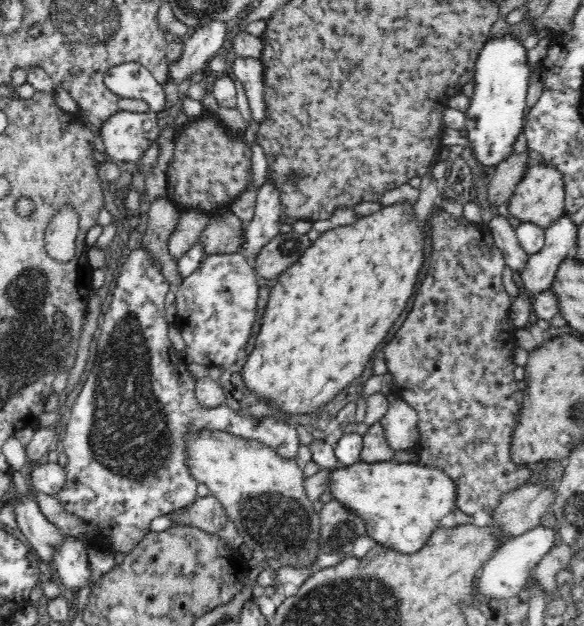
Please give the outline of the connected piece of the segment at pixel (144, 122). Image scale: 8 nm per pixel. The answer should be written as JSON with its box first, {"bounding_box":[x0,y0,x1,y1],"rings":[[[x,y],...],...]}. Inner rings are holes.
{"bounding_box":[100,110,161,163],"rings":[[[126,110],[112,113],[112,116],[103,122],[100,127],[100,143],[104,145],[105,154],[109,161],[123,163],[138,162],[148,150],[148,147],[161,136],[158,128],[156,112],[130,112]]]}

